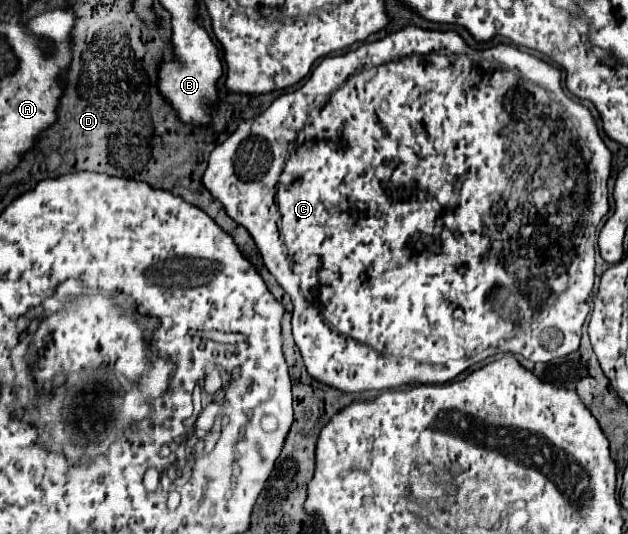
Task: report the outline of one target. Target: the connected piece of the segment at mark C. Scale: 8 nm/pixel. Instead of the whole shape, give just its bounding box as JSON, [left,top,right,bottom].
[203,27,611,393]

